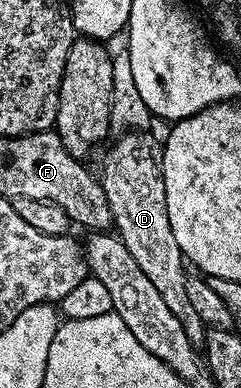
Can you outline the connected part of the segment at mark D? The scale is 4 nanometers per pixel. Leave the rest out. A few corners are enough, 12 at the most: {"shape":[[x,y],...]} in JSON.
{"shape":[[129,130],[101,181],[117,234],[199,348],[167,216],[164,145]]}

